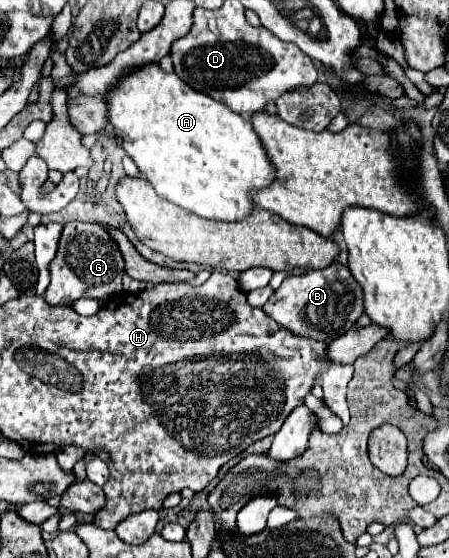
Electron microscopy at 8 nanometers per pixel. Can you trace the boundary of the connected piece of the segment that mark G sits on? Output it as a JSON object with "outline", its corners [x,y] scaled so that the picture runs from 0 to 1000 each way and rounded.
{"outline":[[[147,400],[125,468],[111,475],[111,511],[98,525],[98,536],[111,547],[160,547],[169,536],[249,536],[272,525],[272,493],[276,464],[254,439],[241,414],[218,400]]]}

